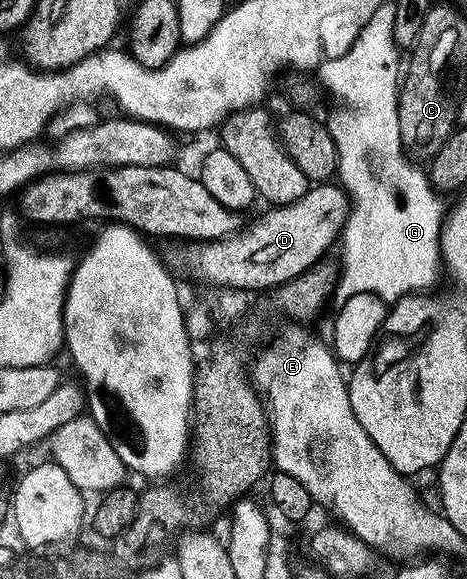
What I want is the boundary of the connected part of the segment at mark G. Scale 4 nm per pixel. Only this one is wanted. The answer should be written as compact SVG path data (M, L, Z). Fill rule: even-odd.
M371 21L367 23L362 33L353 43L353 47L340 58L327 58L316 71L316 77L319 86L326 92L331 93L342 102L348 104L348 109L342 109L338 113L332 114L326 119L326 126L334 141L337 151L336 179L342 190L348 194L351 202L350 216L347 219L342 234L340 236L340 247L342 245L342 271L339 270L338 278L333 291L333 300L337 304L342 304L350 297L358 294L372 294L379 297L388 305L397 304L403 297L411 296L417 293L427 292L438 279L438 275L442 273L442 260L440 252L440 236L443 224L446 219L446 208L441 201L443 199L430 182L427 172L416 166L404 152L400 139L400 122L398 122L398 93L402 79L402 63L400 65L400 53L398 46L394 41L393 23L385 25L373 25Z

